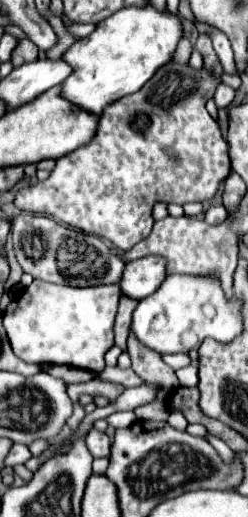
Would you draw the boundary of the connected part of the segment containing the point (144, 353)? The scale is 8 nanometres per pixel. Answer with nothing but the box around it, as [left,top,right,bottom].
[127,333,179,391]

